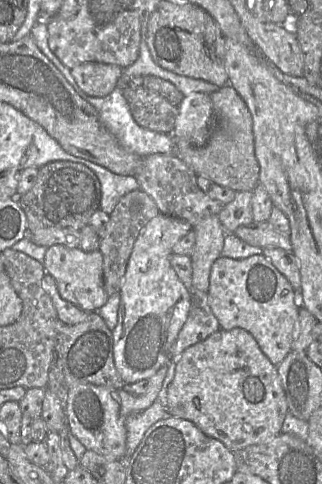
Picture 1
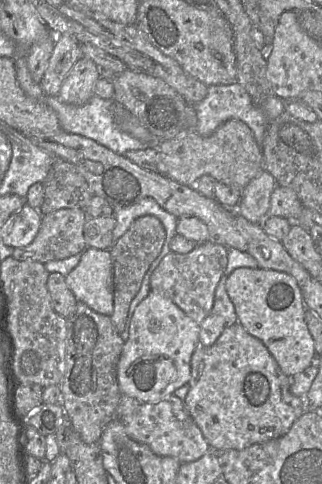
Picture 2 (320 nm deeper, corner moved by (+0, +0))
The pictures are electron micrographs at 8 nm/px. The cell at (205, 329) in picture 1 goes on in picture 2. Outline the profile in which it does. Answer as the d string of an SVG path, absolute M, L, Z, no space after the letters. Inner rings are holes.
M222 276L217 284L212 309L199 325L199 346L212 345L221 333L237 323L234 306L230 301L225 284L227 276Z

